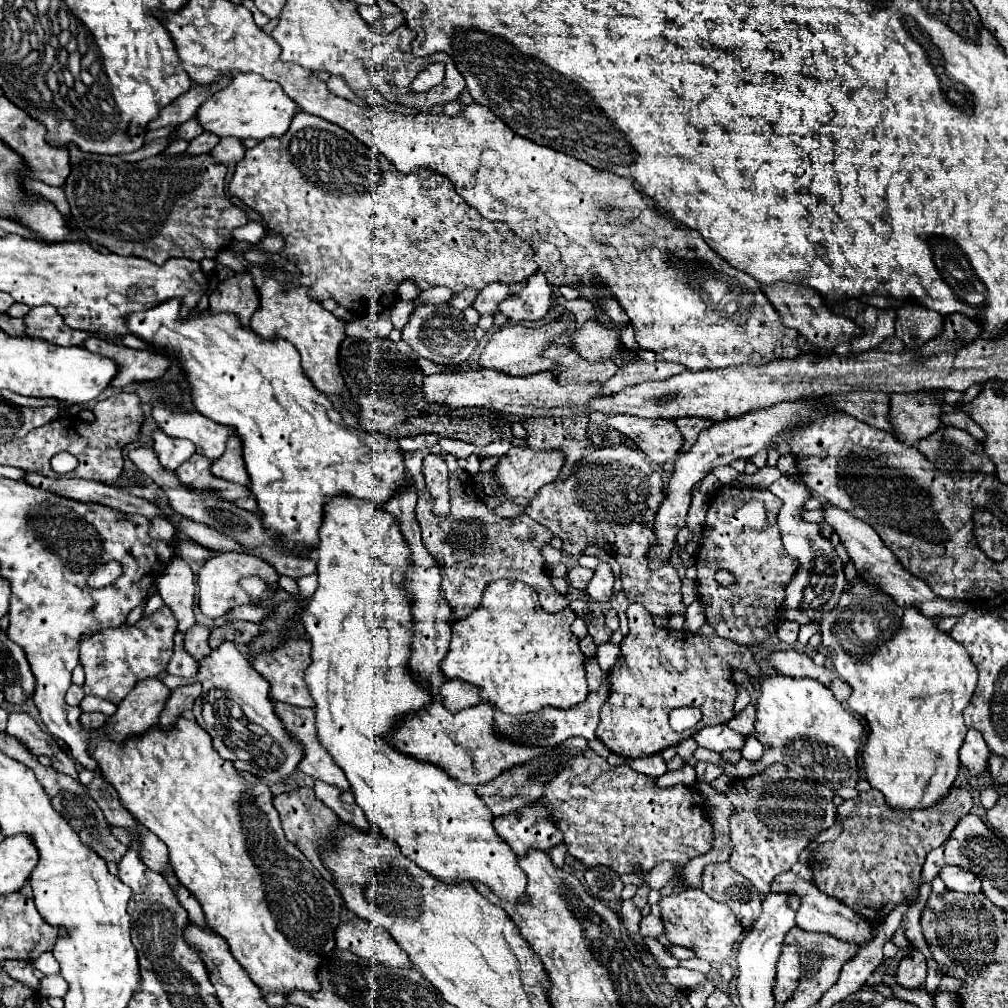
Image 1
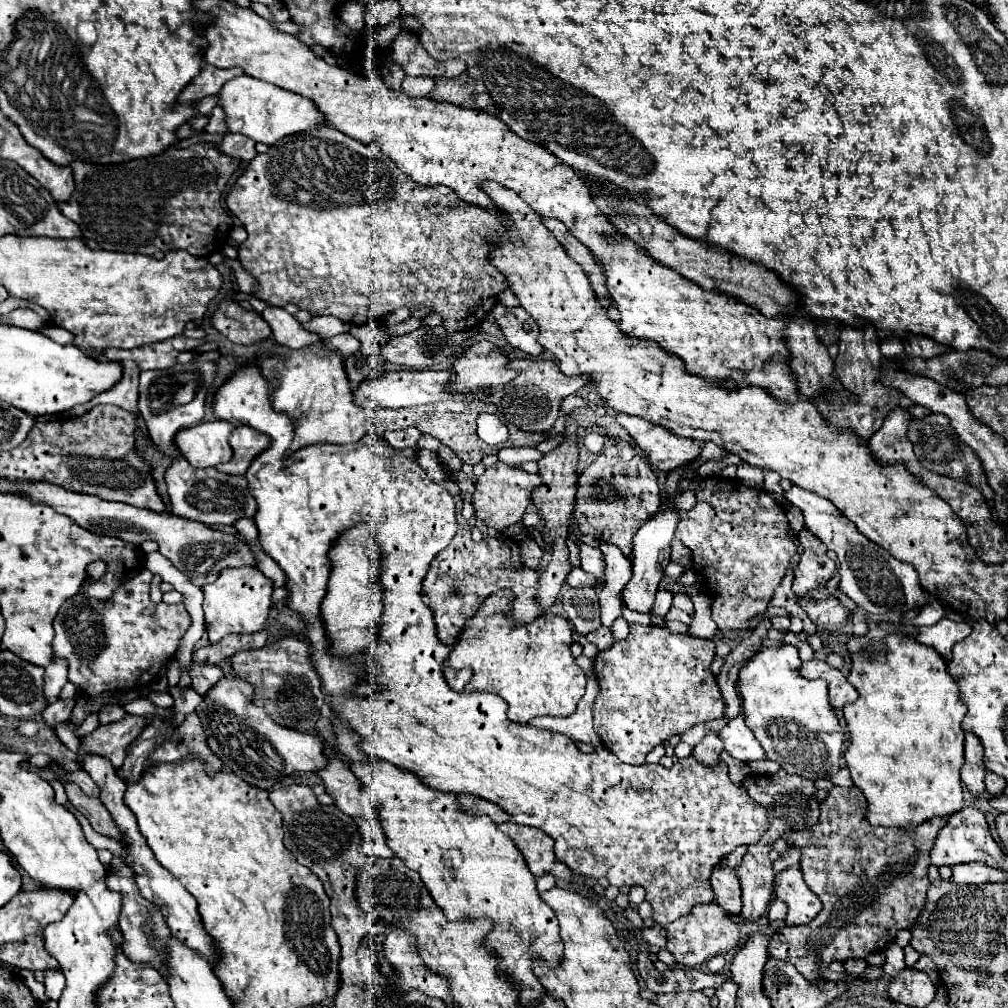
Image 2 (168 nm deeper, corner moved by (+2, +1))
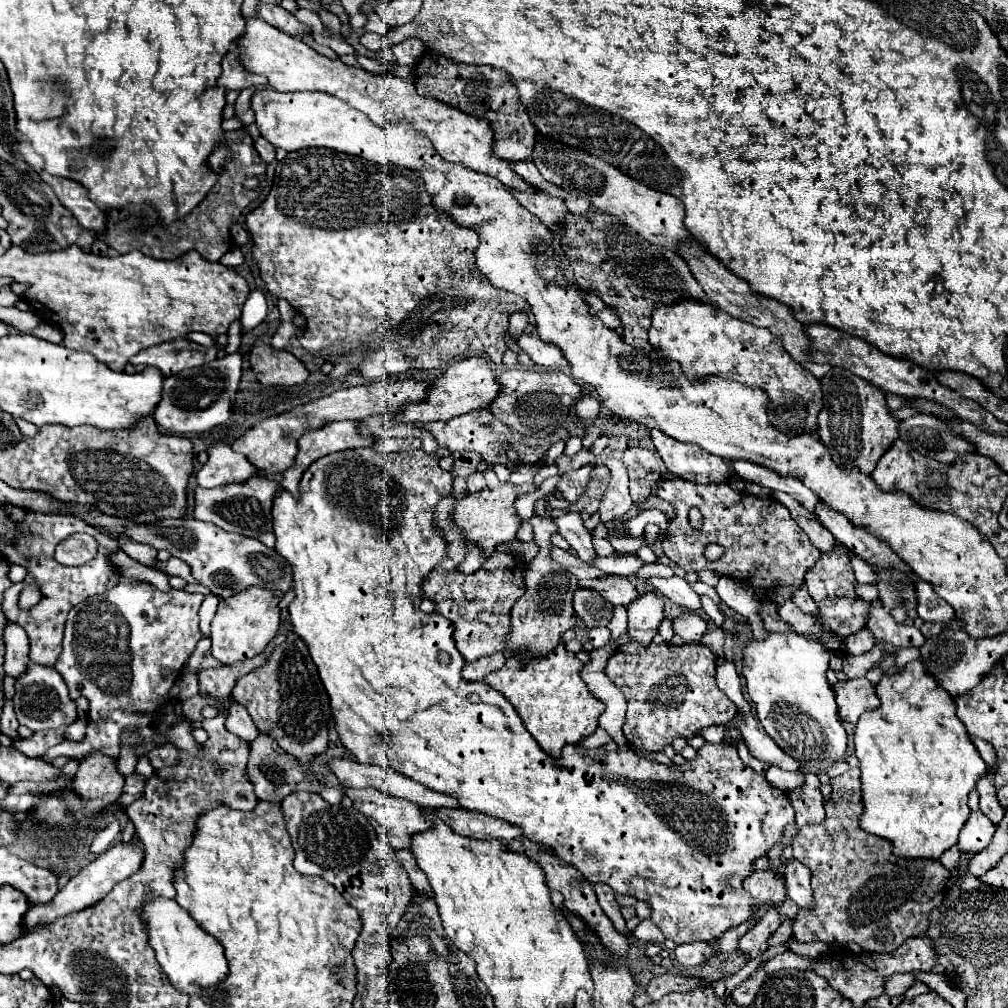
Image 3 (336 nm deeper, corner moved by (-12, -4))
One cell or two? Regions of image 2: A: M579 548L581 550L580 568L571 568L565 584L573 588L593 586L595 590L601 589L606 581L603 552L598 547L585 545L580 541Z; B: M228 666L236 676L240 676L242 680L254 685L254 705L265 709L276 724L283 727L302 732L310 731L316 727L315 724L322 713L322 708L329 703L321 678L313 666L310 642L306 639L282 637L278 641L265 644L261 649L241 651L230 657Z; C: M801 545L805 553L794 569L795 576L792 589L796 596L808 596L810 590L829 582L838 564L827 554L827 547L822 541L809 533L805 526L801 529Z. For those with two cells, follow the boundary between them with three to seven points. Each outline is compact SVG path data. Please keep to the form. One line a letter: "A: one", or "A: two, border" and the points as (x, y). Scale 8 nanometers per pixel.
A: two, border (579, 568), (588, 572), (595, 579), (593, 585)
B: one
C: one

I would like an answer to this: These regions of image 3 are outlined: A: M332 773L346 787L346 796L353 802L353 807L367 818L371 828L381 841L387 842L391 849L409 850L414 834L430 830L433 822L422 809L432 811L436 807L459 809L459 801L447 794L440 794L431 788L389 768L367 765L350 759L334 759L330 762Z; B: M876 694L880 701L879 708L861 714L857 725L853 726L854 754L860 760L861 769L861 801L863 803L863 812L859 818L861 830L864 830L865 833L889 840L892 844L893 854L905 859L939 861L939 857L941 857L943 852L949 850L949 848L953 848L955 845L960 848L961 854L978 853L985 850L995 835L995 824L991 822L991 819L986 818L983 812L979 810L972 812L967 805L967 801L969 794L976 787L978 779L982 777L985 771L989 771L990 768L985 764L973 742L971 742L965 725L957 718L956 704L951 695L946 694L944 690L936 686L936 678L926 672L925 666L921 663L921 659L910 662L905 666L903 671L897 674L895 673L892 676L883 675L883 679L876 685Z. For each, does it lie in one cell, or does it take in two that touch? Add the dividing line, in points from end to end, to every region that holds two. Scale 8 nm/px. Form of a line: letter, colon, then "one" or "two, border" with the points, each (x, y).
A: two, border (346, 788), (373, 787), (393, 797), (412, 801), (421, 809)
B: two, border (971, 811), (960, 829), (956, 844)

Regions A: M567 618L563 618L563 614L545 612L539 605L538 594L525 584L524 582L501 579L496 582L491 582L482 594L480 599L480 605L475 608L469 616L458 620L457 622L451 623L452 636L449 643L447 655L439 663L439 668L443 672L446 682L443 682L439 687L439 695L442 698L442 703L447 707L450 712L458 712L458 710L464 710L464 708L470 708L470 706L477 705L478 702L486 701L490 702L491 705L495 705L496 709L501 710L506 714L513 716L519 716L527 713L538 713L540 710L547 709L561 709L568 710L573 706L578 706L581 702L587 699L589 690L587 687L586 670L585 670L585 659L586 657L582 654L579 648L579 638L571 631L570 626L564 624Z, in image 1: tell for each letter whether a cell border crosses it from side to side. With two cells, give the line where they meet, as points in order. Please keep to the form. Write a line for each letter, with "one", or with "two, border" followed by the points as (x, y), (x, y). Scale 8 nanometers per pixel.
A: two, border (446, 679), (458, 678), (470, 683), (475, 687), (478, 696), (482, 700)

